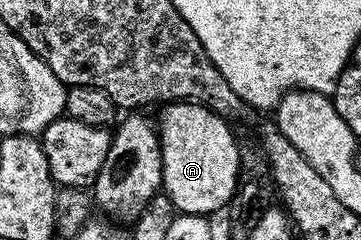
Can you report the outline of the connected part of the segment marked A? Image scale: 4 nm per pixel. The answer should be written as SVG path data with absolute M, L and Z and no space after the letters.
M171 101L166 104L167 107L160 113L159 119L157 115L157 126L159 129L159 140L161 141L161 157L163 158L163 185L162 190L169 197L169 201L173 201L176 212L180 215L206 215L214 216L214 211L219 211L228 206L232 197L235 195L235 186L237 186L237 173L239 172L239 143L235 135L231 132L232 124L228 120L223 119L220 115L208 109L202 103L194 101Z

